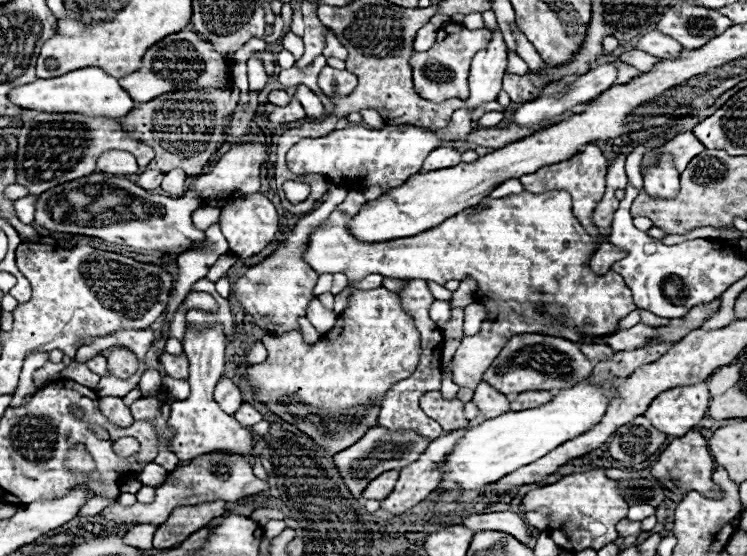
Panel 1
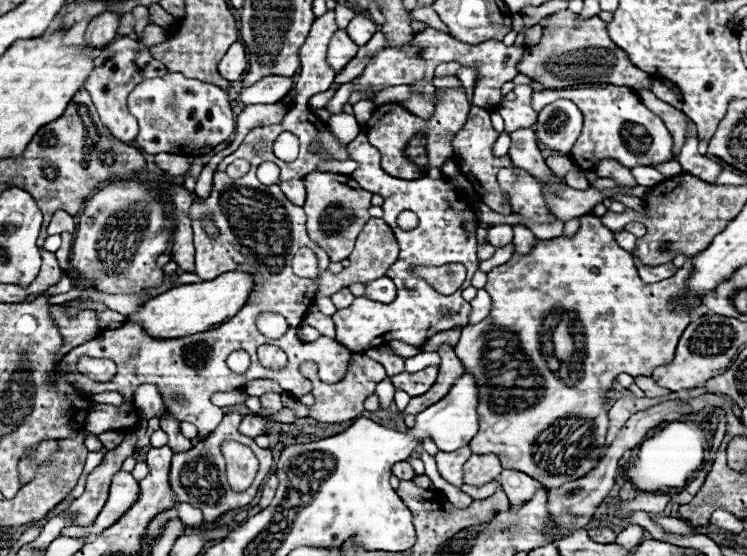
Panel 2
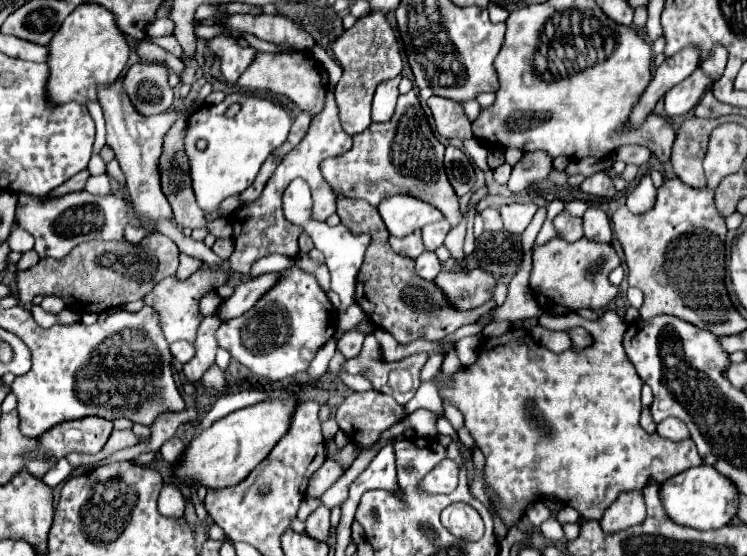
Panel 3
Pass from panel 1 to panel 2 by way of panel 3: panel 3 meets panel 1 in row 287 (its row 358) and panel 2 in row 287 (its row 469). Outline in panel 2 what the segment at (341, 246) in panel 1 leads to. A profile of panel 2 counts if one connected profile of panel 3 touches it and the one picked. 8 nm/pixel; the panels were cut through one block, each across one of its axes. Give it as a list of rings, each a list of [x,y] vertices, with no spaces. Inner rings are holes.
[[[584,218],[582,224],[580,224],[580,230],[574,236],[570,236],[570,238],[558,236],[558,238],[550,238],[550,240],[536,240],[536,246],[526,256],[514,252],[512,258],[506,264],[488,272],[485,290],[492,298],[492,310],[480,324],[464,326],[462,336],[456,344],[456,348],[454,348],[460,362],[464,362],[464,372],[474,376],[476,386],[478,386],[478,422],[480,422],[480,430],[470,440],[472,452],[474,454],[498,454],[498,458],[502,462],[502,468],[520,470],[520,472],[532,476],[534,480],[538,480],[546,488],[560,488],[560,484],[566,484],[568,480],[578,480],[580,476],[586,476],[588,472],[592,472],[592,468],[596,468],[596,464],[600,462],[598,454],[606,444],[606,432],[608,432],[608,398],[606,398],[606,394],[612,390],[612,384],[614,384],[616,376],[624,374],[624,372],[632,374],[632,376],[652,376],[654,368],[658,368],[660,364],[668,364],[672,360],[676,344],[678,344],[684,328],[690,324],[692,308],[668,310],[668,306],[674,304],[674,302],[682,304],[682,302],[688,300],[686,292],[688,292],[688,278],[690,278],[692,270],[694,270],[694,264],[692,264],[692,258],[688,258],[686,264],[672,278],[660,280],[656,284],[644,284],[638,276],[638,270],[636,270],[634,262],[632,262],[632,254],[618,246],[618,242],[614,240],[614,234],[608,228],[604,228],[598,218]],[[560,324],[568,326],[568,334],[574,342],[574,356],[570,356],[570,358],[564,358],[564,354],[554,346],[554,336],[552,334],[558,330]],[[496,376],[512,376],[514,380],[512,380],[512,384],[502,382],[496,388],[486,388],[486,380],[496,378]],[[508,388],[524,388],[524,390],[526,388],[538,388],[538,398],[542,398],[542,400],[508,400]]]

